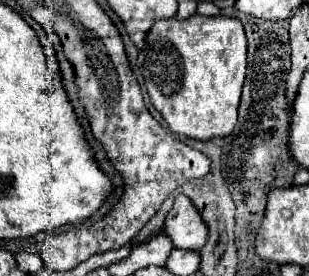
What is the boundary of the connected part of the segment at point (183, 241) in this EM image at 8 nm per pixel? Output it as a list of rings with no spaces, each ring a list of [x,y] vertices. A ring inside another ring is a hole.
[[[178,195],[164,219],[162,233],[178,249],[200,249],[206,243],[208,227],[202,223],[192,201],[186,195]]]

